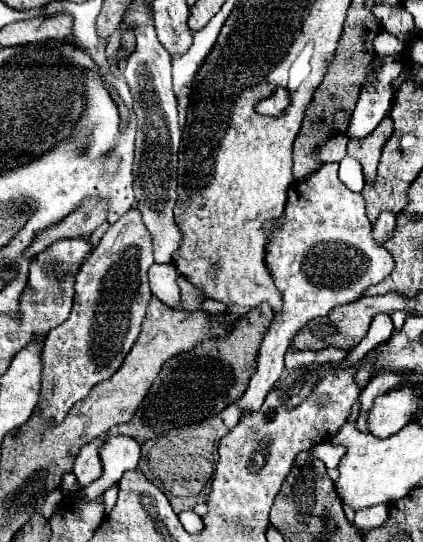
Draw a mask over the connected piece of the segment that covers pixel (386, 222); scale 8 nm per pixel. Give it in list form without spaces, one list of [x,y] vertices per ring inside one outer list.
[[[382,213],[382,215],[378,217],[378,221],[376,221],[376,225],[372,227],[372,235],[374,235],[374,239],[382,245],[382,243],[386,241],[386,237],[394,231],[394,227],[396,227],[396,215],[392,215],[392,213]]]

